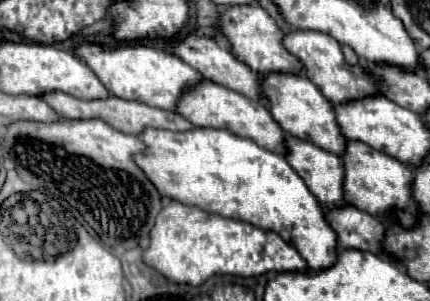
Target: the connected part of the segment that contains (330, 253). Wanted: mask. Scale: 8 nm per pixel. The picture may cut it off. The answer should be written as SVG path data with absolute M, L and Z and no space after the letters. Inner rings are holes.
M147 128L141 140L147 148L135 156L135 162L161 196L277 232L287 244L297 248L313 272L327 270L335 264L337 234L327 224L319 200L309 192L285 156L265 150L249 138L215 128L195 128L189 132Z

